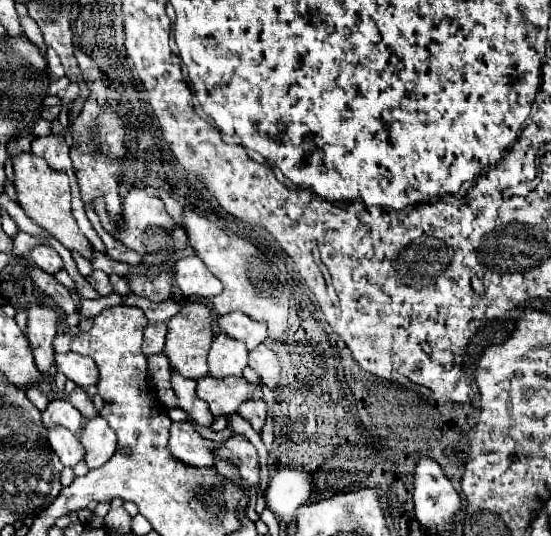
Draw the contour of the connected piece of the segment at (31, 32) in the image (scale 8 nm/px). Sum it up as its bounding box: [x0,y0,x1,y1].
[19,17,47,56]

